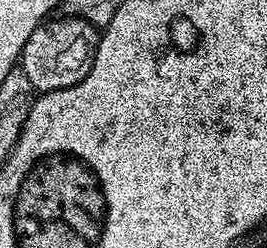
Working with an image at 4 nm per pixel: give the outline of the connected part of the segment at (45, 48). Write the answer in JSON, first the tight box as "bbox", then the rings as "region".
{"bbox":[18,16,100,94],"region":[[[71,16],[56,17],[49,17],[47,20],[41,22],[38,28],[34,28],[34,32],[30,32],[30,40],[26,40],[23,50],[20,51],[18,66],[24,70],[26,76],[29,77],[30,84],[40,94],[54,92],[62,88],[70,88],[84,79],[94,64],[96,45],[100,43],[100,34],[97,27],[91,26],[86,20]]]}

